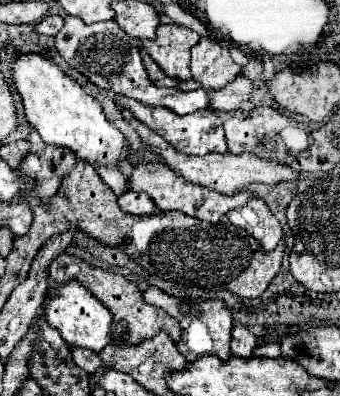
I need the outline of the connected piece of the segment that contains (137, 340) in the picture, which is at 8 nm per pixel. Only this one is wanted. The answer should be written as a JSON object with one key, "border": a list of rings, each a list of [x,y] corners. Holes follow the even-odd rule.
{"border":[[[61,254],[57,256],[53,262],[51,262],[51,278],[57,282],[57,284],[67,284],[69,280],[79,280],[97,300],[101,300],[113,314],[113,334],[111,334],[111,342],[117,342],[117,344],[141,344],[143,340],[147,338],[153,338],[159,330],[167,330],[169,336],[179,342],[181,340],[181,326],[175,318],[171,318],[169,314],[165,314],[161,308],[155,308],[155,306],[149,306],[141,300],[141,290],[129,282],[127,278],[123,278],[121,274],[113,274],[113,272],[105,272],[101,268],[93,268],[93,266],[87,266],[85,262],[79,262],[77,258],[69,256],[69,254]],[[65,264],[75,264],[71,270],[73,274],[67,276],[65,274]]]}

